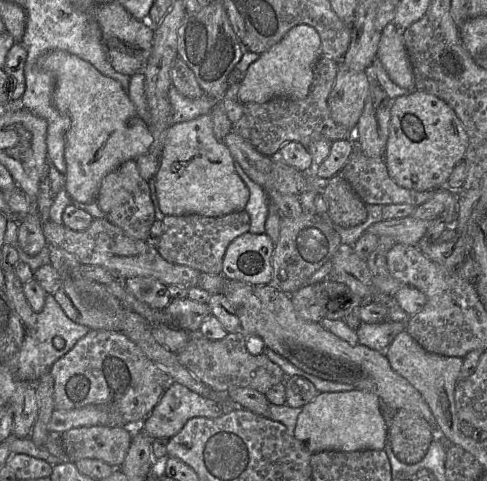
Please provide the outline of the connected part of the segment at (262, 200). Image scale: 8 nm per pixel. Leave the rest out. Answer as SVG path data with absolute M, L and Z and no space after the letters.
M236 161L234 162L234 167L250 193L249 200L245 206L245 211L250 217L249 231L253 234L263 234L265 233L265 222L271 201L264 189L253 182Z

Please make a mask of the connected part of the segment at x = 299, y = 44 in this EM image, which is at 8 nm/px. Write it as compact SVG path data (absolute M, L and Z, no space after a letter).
M308 25L290 29L284 38L259 55L240 83L238 99L242 104L265 103L275 97L304 99L310 89L314 67L322 57L321 40L317 31Z

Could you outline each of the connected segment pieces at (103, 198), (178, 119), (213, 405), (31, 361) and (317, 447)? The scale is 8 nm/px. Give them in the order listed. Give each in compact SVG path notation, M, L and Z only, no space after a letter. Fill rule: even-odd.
M135 160L124 162L102 179L95 202L106 219L128 236L145 242L150 238L151 227L156 220L155 210L149 183L140 176Z
M172 85L169 89L169 100L172 107L173 124L190 121L208 114L216 104L216 100L206 94L196 99L185 97Z
M173 382L137 428L153 439L172 438L192 418L217 418L225 413L228 413L225 404L205 398Z
M47 294L44 308L36 313L36 316L37 321L34 327L25 327L25 337L19 352L6 363L17 379L28 382L37 382L50 371L59 358L67 354L81 338L91 331L89 327L72 321L52 294ZM55 337L61 337L65 341L62 349L55 348L53 344Z
M365 390L318 393L302 407L293 435L312 453L383 450L388 426L380 404L381 400L376 394Z

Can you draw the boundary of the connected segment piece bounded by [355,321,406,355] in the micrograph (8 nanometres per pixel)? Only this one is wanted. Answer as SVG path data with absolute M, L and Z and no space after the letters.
M384 321L378 324L363 323L355 330L359 344L377 350L385 355L385 350L394 338L406 330L406 323Z

